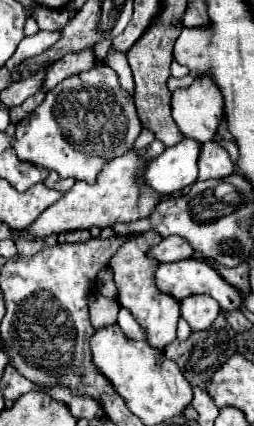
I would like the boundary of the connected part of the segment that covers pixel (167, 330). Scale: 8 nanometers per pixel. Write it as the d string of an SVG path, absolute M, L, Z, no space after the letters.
M144 232L122 244L118 254L110 262L110 266L114 268L114 282L118 286L118 304L132 312L134 320L146 330L146 342L156 350L164 350L164 346L176 338L176 322L180 318L178 302L172 296L162 294L152 282L152 274L158 268L158 262L150 260L146 256L146 250L160 240L162 236L158 236L156 232Z

